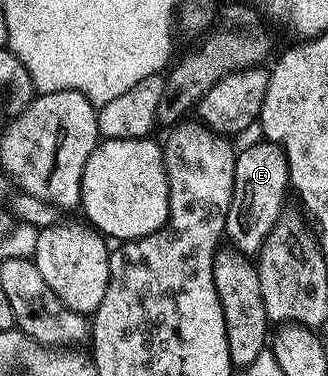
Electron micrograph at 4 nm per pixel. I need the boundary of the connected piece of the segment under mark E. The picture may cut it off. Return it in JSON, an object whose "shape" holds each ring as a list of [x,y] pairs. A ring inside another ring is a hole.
{"shape":[[[262,140],[246,151],[236,152],[233,159],[233,191],[231,192],[231,204],[225,217],[224,237],[230,242],[232,249],[241,256],[255,256],[261,251],[263,240],[275,228],[275,224],[282,221],[281,205],[285,202],[285,190],[289,185],[289,165],[285,159],[285,152],[274,142]]]}

